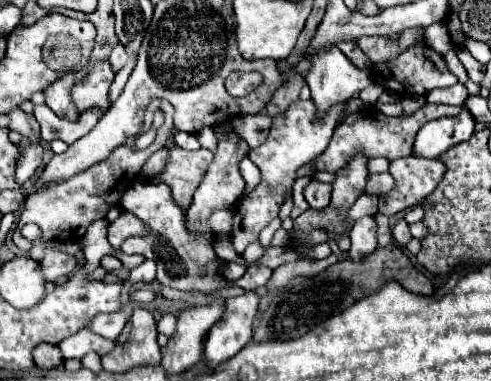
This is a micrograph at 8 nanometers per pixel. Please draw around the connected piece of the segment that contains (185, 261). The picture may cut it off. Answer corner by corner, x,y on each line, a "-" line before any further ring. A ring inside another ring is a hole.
136,180
122,196
122,208
142,218
146,224
150,224
152,232
146,238
128,238
122,244
124,254
140,254
144,258
152,258
158,264
158,282
162,286
178,288
178,290
200,290
200,292
212,292
224,284
222,270
224,262
218,262
218,256
214,254
213,245
206,234
194,234
184,226
182,210
174,204
170,188
166,184
144,184
-
206,266
206,272
202,274
200,268

